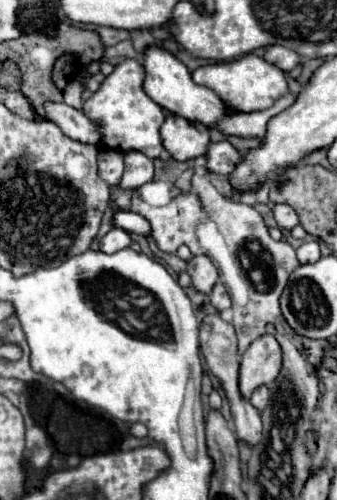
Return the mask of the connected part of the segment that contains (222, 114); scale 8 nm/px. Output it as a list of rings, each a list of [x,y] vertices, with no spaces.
[[[152,46],[146,50],[146,54],[142,54],[142,64],[146,70],[146,80],[144,80],[144,90],[146,94],[160,104],[164,110],[178,114],[186,120],[194,120],[204,124],[206,128],[216,128],[226,136],[240,136],[240,138],[264,138],[266,136],[266,126],[270,122],[272,116],[276,116],[278,112],[290,108],[290,104],[294,104],[296,96],[292,92],[280,96],[274,106],[266,108],[266,110],[258,110],[258,112],[238,112],[236,108],[232,108],[226,100],[222,100],[220,96],[216,96],[210,88],[194,84],[188,68],[176,60],[172,54],[168,54],[166,50]]]

